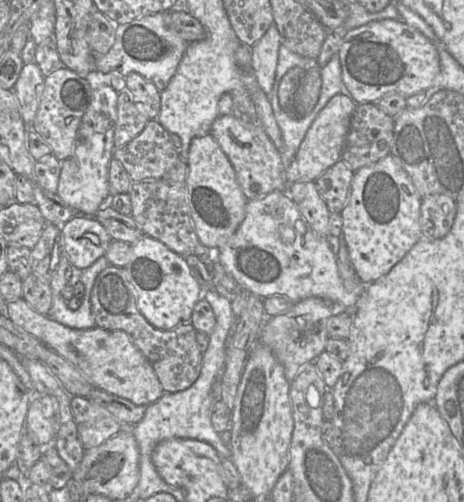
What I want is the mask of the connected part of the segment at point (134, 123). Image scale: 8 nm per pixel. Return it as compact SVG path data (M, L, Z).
M126 90L118 92L117 122L114 132L115 147L123 146L133 140L143 131L148 120Z

